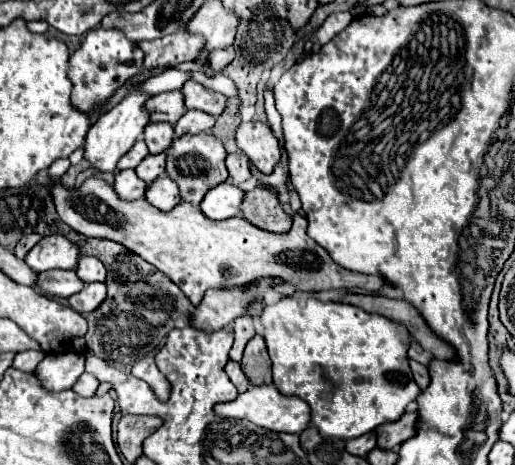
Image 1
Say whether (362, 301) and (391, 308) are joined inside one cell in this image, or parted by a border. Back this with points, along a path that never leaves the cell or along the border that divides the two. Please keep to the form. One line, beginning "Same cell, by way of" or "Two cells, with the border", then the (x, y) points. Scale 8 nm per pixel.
Same cell, by way of (377, 304)

